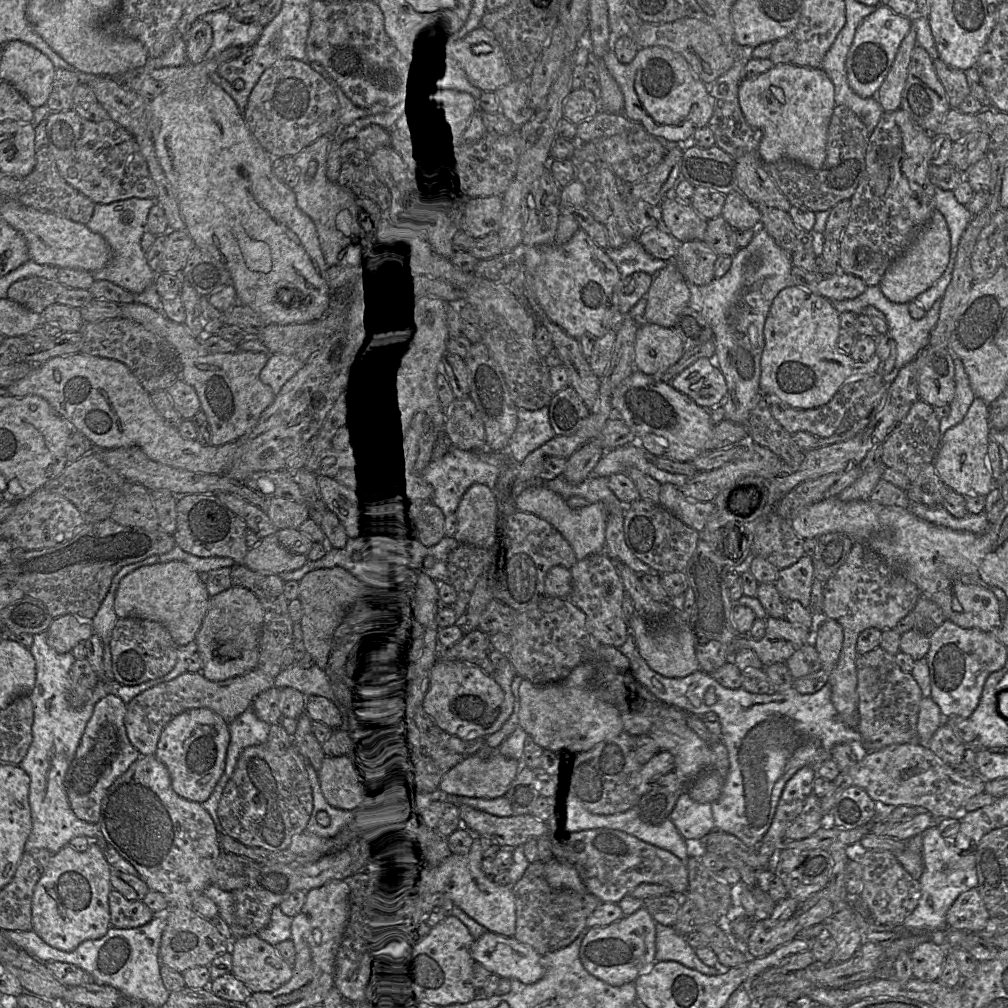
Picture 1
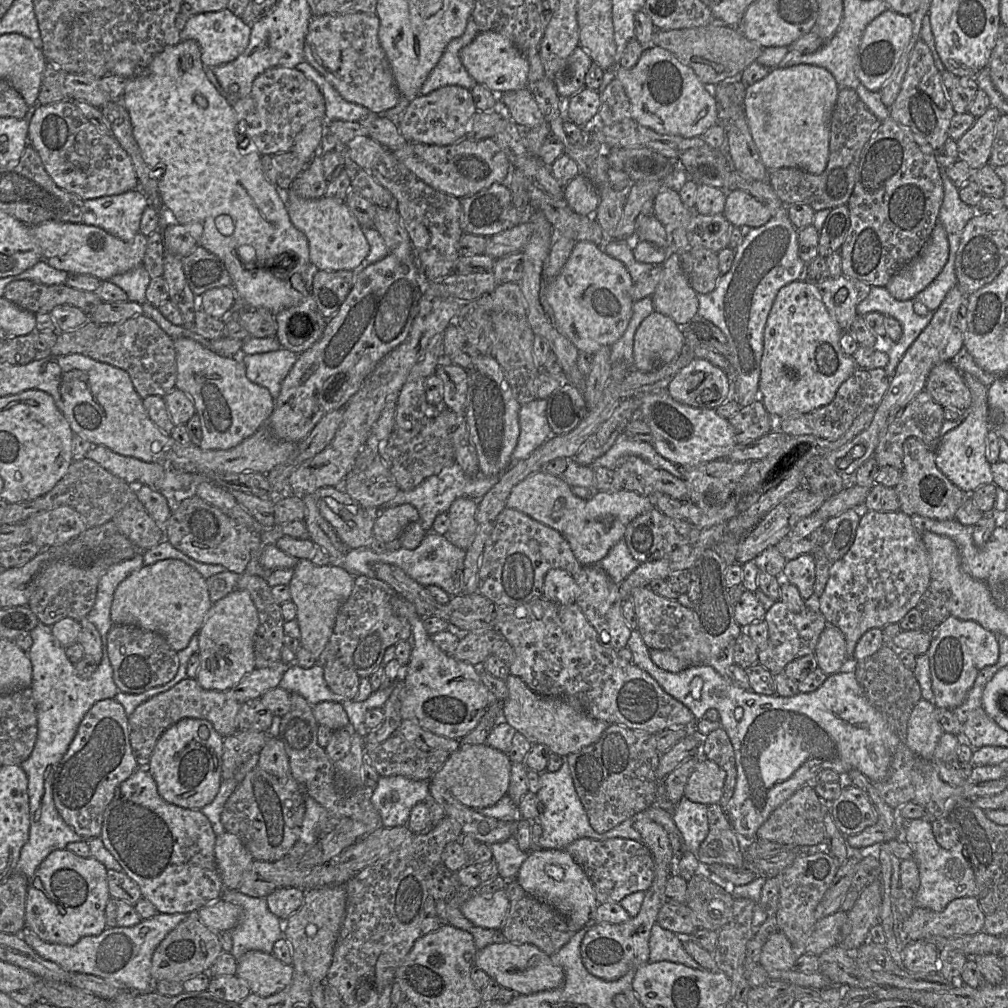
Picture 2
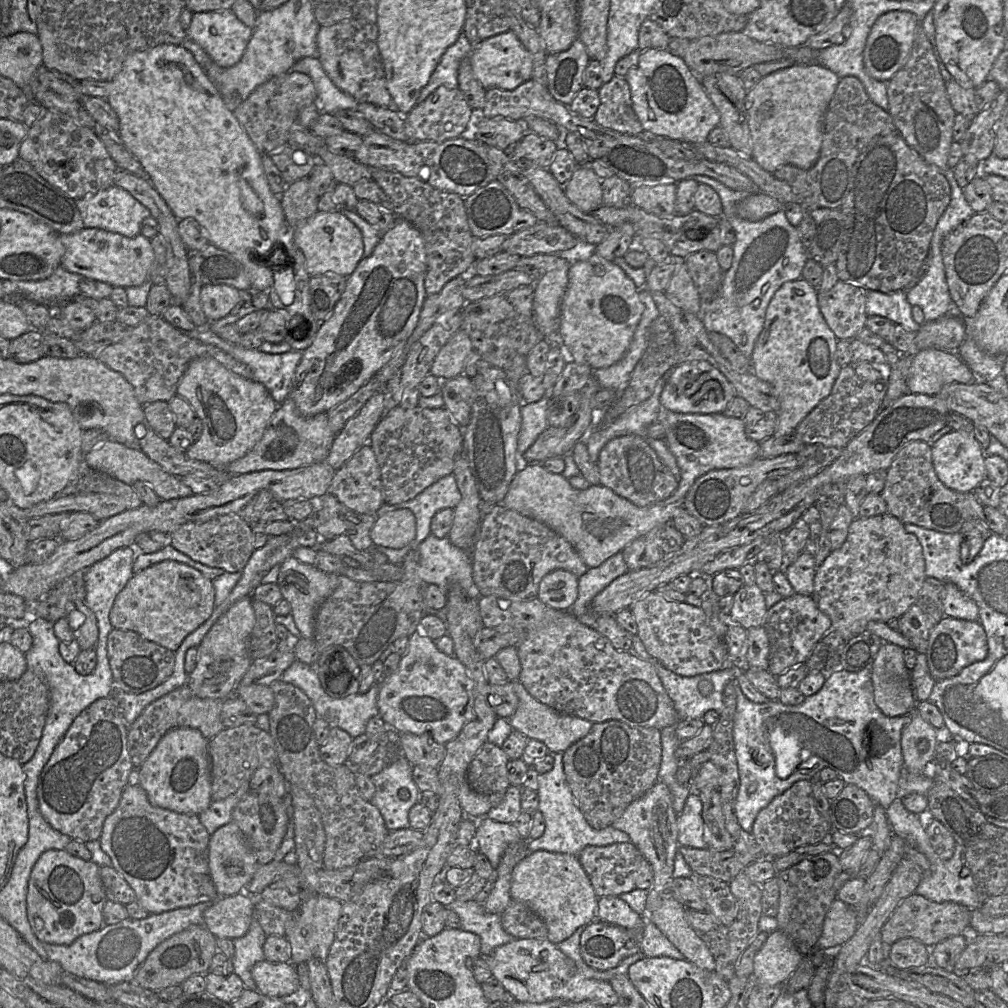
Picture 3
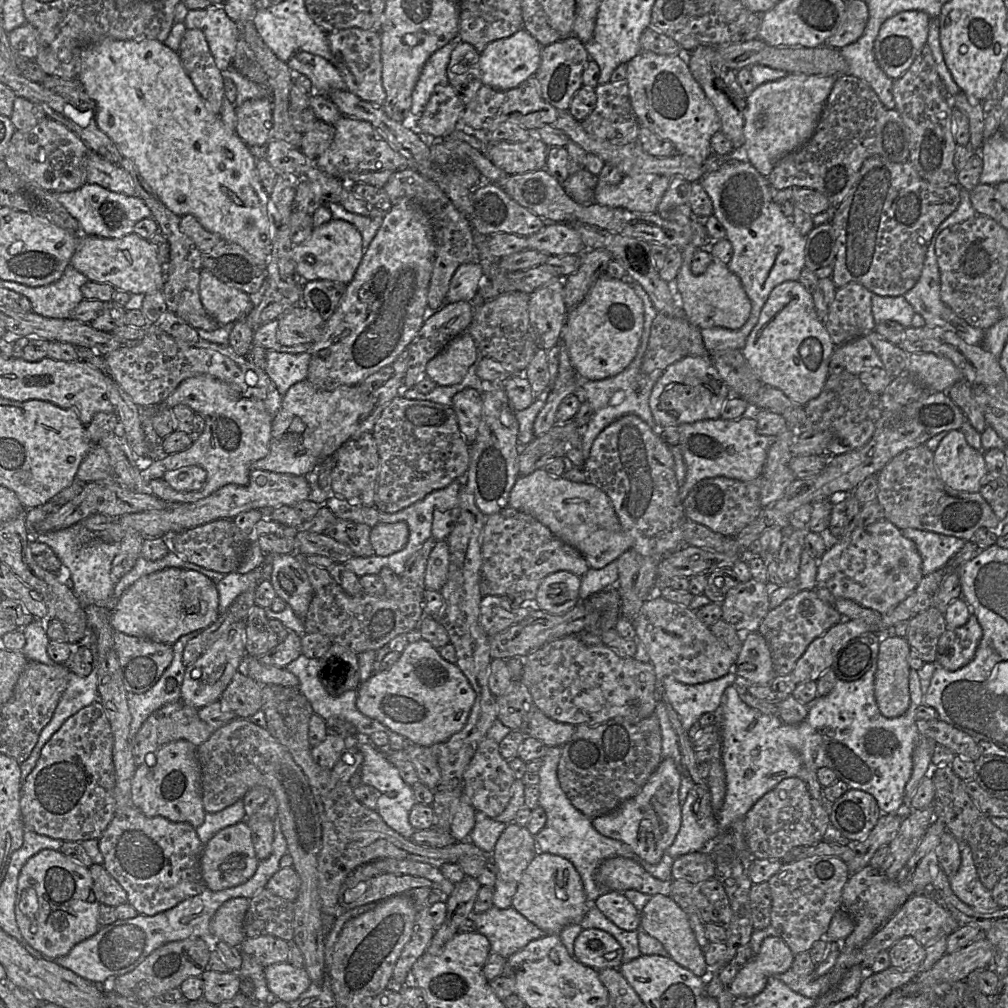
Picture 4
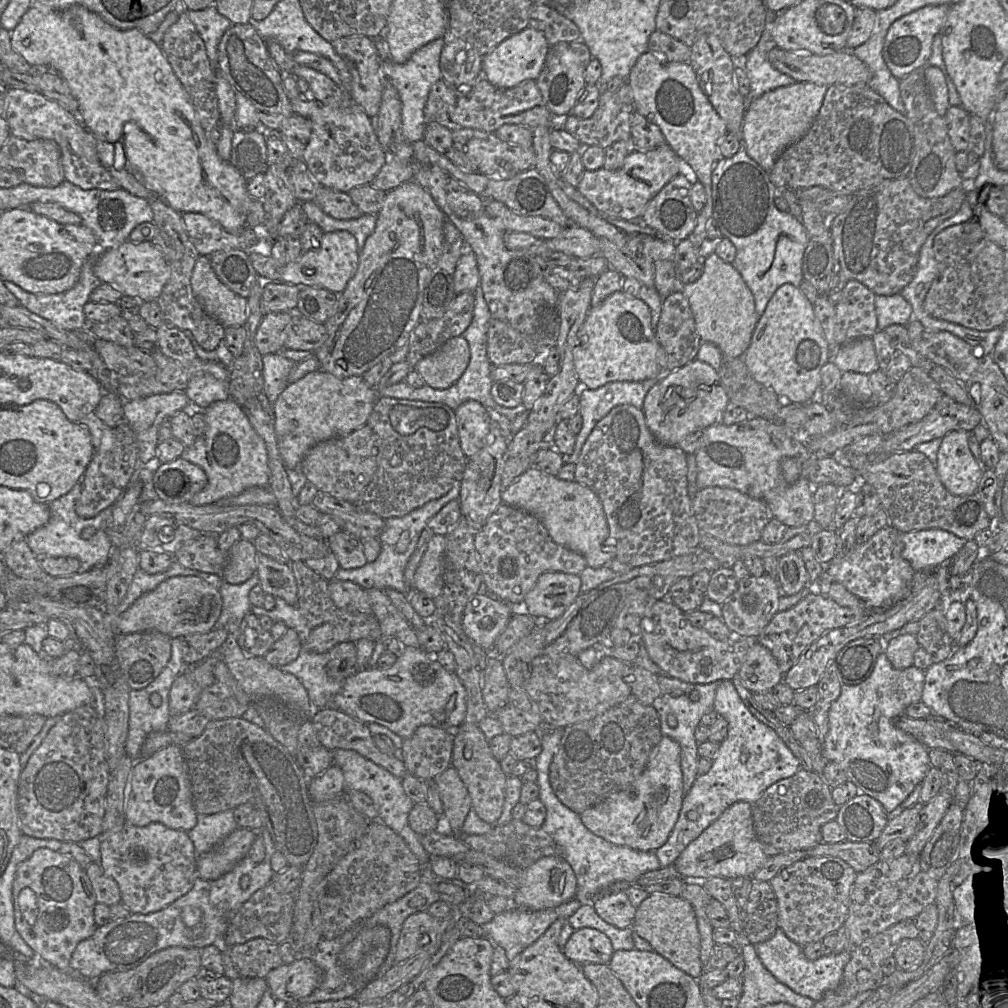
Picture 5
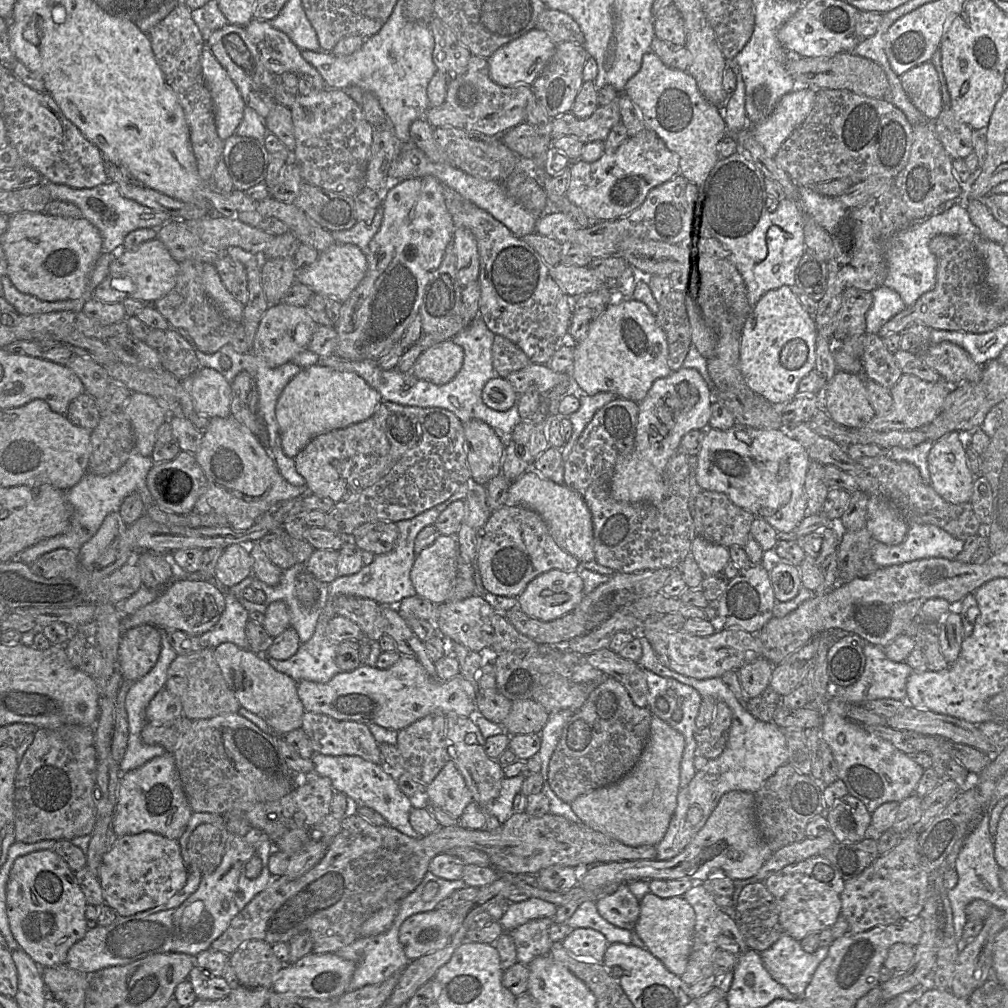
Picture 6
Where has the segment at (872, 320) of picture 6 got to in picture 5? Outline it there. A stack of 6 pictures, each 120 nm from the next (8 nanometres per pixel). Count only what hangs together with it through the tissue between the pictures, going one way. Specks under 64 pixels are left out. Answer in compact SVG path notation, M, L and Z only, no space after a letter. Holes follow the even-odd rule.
M899 293L875 295L874 306L878 331L889 325L907 326L912 319L912 306Z

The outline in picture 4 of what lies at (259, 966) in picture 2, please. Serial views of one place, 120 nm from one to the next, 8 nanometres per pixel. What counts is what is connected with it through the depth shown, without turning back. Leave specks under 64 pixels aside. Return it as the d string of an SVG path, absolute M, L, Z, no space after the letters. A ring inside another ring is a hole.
M288 962L267 966L264 975L267 987L275 1001L289 1004L297 1000L312 982L304 967L297 968Z

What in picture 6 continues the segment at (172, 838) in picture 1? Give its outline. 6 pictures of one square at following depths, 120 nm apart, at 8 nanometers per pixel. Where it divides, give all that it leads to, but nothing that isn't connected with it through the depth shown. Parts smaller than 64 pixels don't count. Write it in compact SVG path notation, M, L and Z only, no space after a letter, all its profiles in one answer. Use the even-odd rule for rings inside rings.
M145 831L117 837L103 856L98 879L105 904L128 917L167 904L186 885L189 867L183 861L178 840Z

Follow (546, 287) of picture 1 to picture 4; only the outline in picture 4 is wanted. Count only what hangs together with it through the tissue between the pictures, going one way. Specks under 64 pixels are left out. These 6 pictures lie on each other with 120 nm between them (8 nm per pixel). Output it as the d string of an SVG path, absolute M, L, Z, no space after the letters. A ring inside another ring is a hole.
M602 274L584 300L567 313L561 331L571 362L583 380L596 381L621 373L634 359L644 328L644 306L629 283Z

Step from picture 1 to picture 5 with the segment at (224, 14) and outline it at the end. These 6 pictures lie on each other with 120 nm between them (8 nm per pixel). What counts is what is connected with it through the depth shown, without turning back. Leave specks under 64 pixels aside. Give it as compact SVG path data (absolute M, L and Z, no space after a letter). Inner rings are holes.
M216 5L203 10L187 10L186 13L204 41L212 66L220 71L218 64L218 45L225 31L234 24L219 13Z

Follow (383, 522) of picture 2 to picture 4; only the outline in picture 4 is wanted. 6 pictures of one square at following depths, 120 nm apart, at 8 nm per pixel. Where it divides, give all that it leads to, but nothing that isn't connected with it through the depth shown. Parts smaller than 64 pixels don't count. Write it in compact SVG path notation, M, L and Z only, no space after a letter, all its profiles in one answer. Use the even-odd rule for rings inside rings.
M405 522L378 523L370 532L370 542L374 554L387 556L402 550L409 538L409 528Z

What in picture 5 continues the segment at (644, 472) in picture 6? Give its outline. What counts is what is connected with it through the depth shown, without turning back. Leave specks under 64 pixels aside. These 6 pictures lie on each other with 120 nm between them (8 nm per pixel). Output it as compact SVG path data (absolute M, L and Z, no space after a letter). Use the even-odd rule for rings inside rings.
M695 359L658 381L647 393L642 411L654 437L664 445L677 446L689 434L720 424L729 403L718 371Z

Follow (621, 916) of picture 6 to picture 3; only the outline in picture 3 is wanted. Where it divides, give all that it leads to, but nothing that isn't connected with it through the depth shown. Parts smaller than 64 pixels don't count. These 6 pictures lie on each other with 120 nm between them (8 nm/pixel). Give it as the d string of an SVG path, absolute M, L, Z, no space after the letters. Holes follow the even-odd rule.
M617 896L599 897L597 919L625 929L644 926L645 918L636 913L625 901Z

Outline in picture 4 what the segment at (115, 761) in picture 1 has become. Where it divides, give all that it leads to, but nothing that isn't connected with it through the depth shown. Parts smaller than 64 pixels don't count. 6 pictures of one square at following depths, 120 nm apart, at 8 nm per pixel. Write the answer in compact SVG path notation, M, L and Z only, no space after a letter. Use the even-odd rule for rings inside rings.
M100 700L70 716L41 750L40 757L21 785L20 810L25 830L62 841L99 839L115 815L114 737Z

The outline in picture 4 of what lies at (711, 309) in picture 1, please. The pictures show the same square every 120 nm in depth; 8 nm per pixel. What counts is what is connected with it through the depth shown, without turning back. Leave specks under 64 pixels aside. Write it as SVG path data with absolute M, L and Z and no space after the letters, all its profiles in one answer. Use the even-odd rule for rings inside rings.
M727 160L716 171L705 174L696 182L710 194L713 216L725 228L727 240L734 250L728 268L740 279L752 306L750 317L740 330L719 327L704 329L701 331L703 343L709 352L720 349L742 350L773 289L784 282L799 281L805 268L806 237L784 215L781 206L773 201L774 189L768 178L748 161Z

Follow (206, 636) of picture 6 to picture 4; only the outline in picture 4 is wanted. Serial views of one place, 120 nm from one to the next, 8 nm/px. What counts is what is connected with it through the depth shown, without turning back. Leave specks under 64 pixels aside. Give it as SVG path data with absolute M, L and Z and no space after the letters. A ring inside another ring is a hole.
M261 566L256 567L254 570L246 574L232 572L224 575L223 578L216 583L216 588L219 595L218 616L223 614L234 599L246 591L251 583L260 583L261 581Z

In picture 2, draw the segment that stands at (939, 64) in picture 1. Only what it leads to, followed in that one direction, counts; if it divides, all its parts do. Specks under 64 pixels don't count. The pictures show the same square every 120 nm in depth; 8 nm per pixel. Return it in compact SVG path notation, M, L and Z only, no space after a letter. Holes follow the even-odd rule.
M946 69L941 73L941 77L954 112L959 114L969 112L969 107L979 89L975 77L959 77Z

